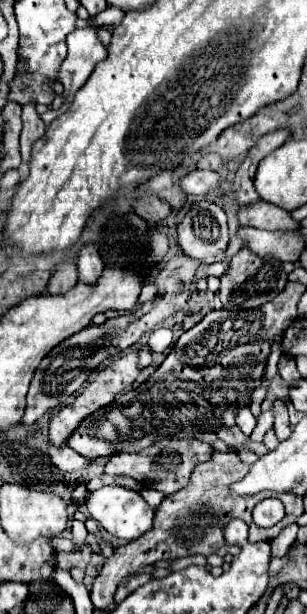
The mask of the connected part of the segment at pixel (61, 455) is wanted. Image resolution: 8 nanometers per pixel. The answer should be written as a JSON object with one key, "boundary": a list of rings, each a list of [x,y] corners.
{"boundary":[[[51,443],[48,446],[48,455],[51,463],[59,469],[59,471],[75,471],[75,469],[83,469],[87,467],[91,461],[89,459],[81,459],[81,455],[77,455],[71,447],[61,445],[55,447]]]}

